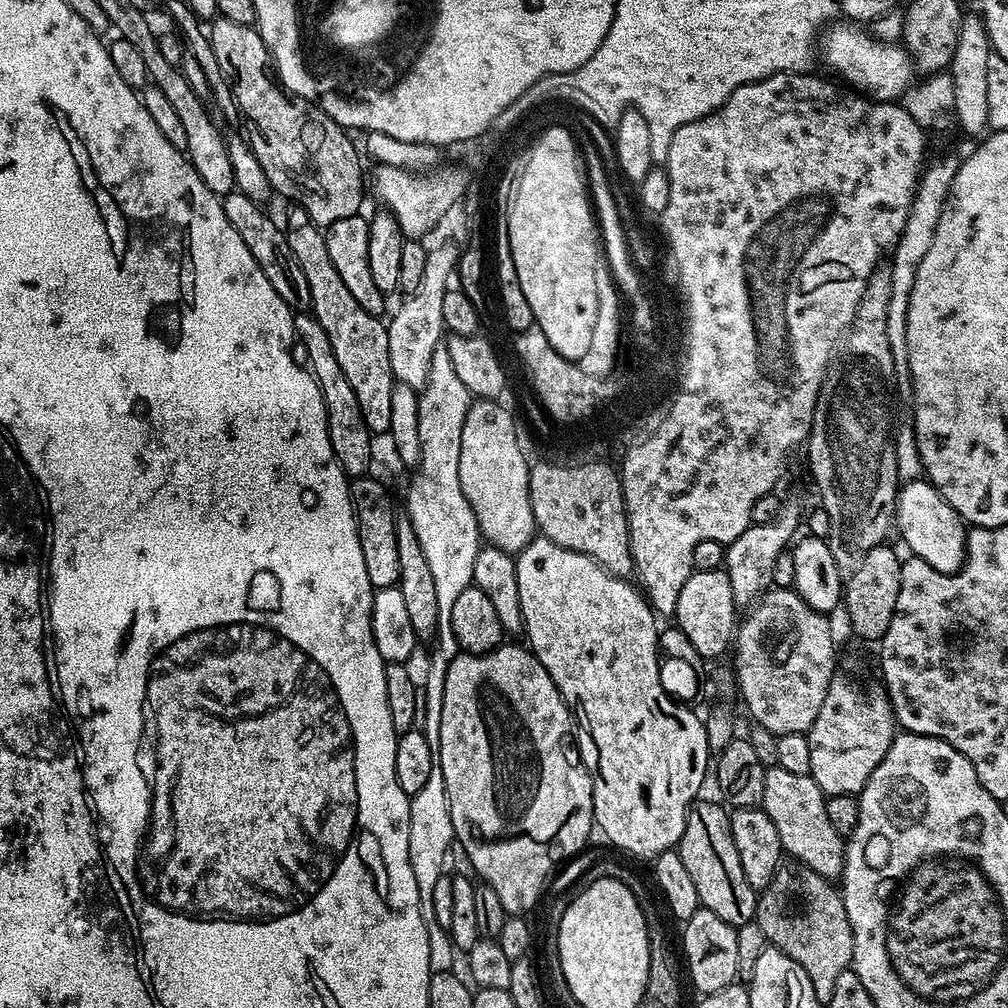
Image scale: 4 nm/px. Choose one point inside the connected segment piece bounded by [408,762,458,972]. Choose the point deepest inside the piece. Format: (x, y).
(431, 833)

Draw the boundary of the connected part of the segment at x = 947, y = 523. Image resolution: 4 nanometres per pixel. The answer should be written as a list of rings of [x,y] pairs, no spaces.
[[[927,479],[909,480],[899,489],[894,524],[897,529],[900,527],[900,536],[904,539],[905,546],[909,548],[907,551],[922,558],[922,562],[934,566],[934,570],[956,572],[964,565],[964,556],[968,553],[966,525],[954,510],[954,506],[950,506],[950,502],[946,502],[946,498],[942,498],[942,494],[928,483]]]

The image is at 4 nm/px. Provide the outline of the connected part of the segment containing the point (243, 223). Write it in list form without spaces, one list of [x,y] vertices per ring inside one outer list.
[[[231,191],[223,197],[222,203],[226,210],[226,218],[242,242],[246,242],[246,250],[254,254],[262,274],[270,278],[270,286],[282,294],[282,298],[294,310],[308,310],[312,307],[312,295],[310,285],[306,283],[306,274],[302,274],[302,266],[298,266],[298,258],[294,258],[294,250],[290,250],[290,242],[283,227],[279,228],[270,217],[263,211],[261,205],[255,204],[246,194],[238,191]]]

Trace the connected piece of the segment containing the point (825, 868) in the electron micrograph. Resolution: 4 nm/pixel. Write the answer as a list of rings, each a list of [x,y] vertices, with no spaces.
[[[779,766],[767,769],[760,804],[778,830],[781,849],[787,855],[789,852],[795,863],[805,864],[814,870],[814,874],[822,874],[822,878],[833,882],[843,877],[846,840],[830,823],[824,791],[812,776],[790,774],[790,770],[782,770]]]

